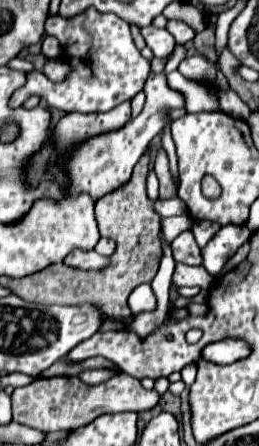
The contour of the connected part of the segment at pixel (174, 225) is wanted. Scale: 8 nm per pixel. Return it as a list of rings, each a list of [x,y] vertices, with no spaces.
[[[182,215],[182,217],[168,217],[168,219],[162,221],[162,233],[164,233],[168,243],[172,243],[182,231],[186,231],[190,227],[192,227],[192,219],[186,217],[186,215]]]

